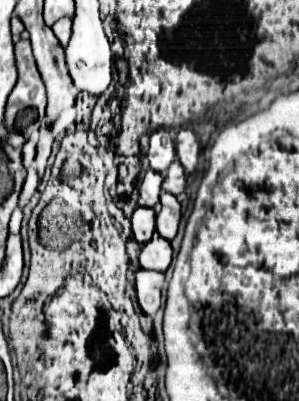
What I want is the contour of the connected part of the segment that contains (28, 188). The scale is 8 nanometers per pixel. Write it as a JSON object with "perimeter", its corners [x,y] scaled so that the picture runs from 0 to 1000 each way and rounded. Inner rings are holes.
{"perimeter":[[[117,414],[94,421],[94,434],[77,459],[67,491],[64,516],[77,519],[100,501],[100,494],[124,476],[127,469],[127,436]]]}

